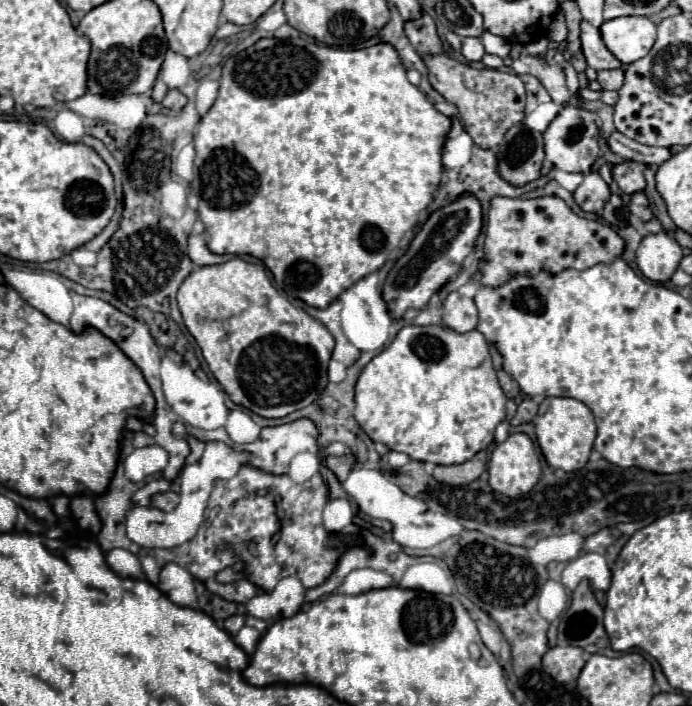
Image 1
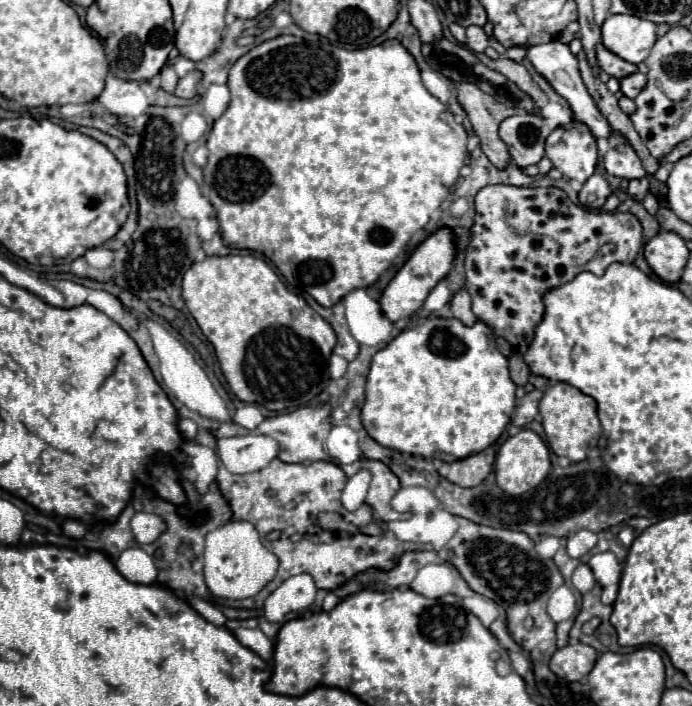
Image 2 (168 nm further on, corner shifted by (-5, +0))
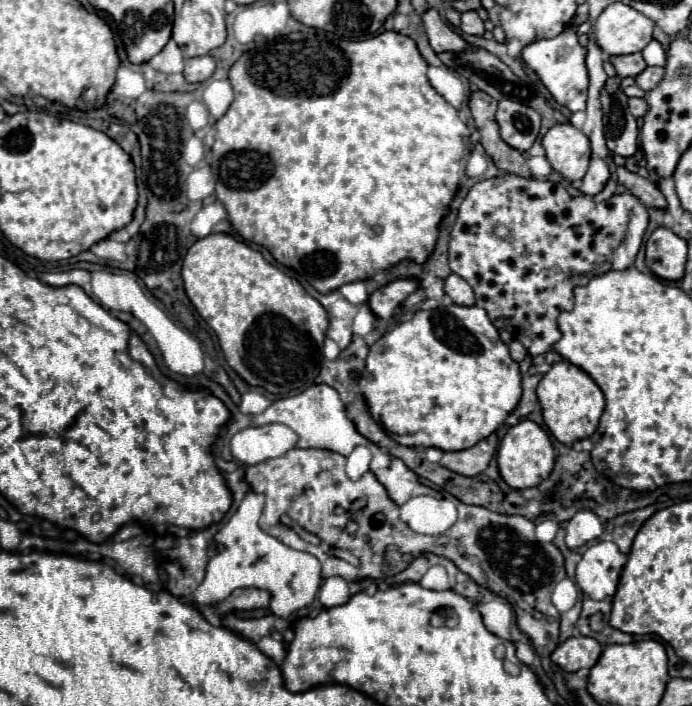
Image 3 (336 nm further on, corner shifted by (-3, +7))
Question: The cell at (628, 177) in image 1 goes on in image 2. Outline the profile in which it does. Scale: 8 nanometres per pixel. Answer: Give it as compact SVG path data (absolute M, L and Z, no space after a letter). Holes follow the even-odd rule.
M611 130L609 150L603 156L603 162L605 162L607 174L619 176L619 178L633 180L633 178L645 178L647 176L647 172L641 166L639 156L631 148L629 140L623 134L615 132L615 130Z

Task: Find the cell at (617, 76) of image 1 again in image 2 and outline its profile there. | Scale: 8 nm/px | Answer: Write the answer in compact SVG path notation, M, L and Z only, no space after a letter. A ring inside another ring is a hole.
M635 72L621 80L621 90L627 98L635 98L645 88L645 84L647 84L647 76L641 72Z

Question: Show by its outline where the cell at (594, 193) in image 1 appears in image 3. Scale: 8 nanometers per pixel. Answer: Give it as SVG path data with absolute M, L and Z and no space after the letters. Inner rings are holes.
M593 157L589 163L589 169L581 181L579 191L585 195L597 195L599 191L603 191L605 183L609 181L609 165L605 161L601 161L599 157Z

